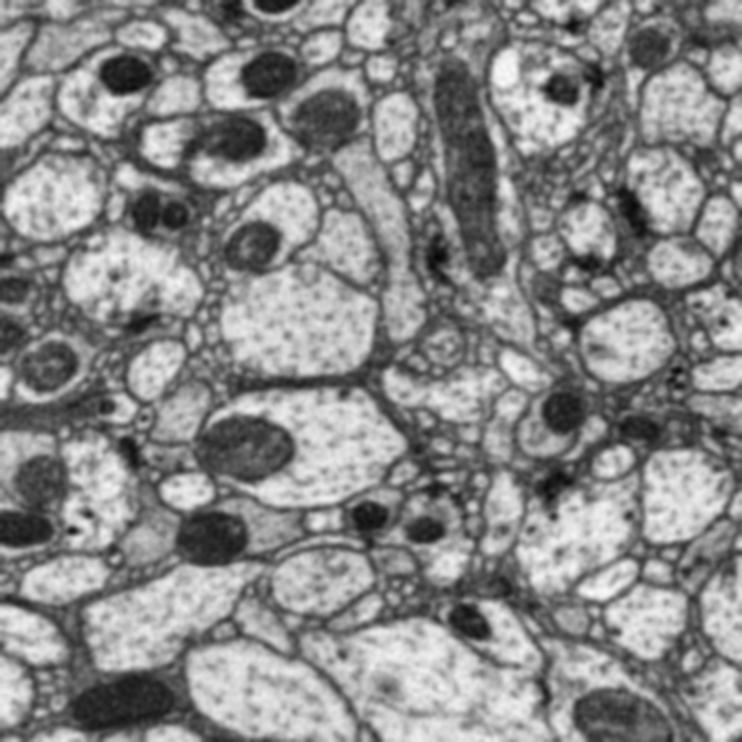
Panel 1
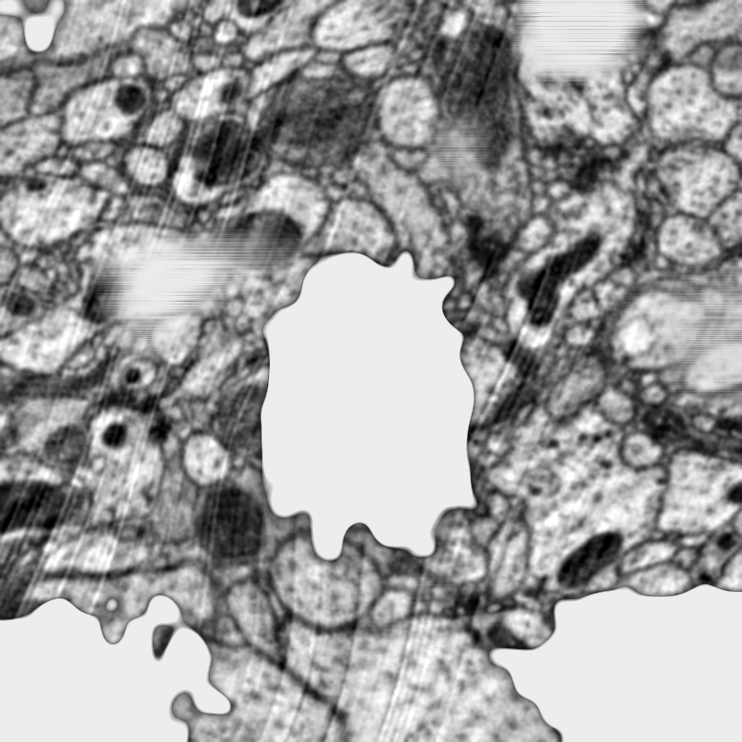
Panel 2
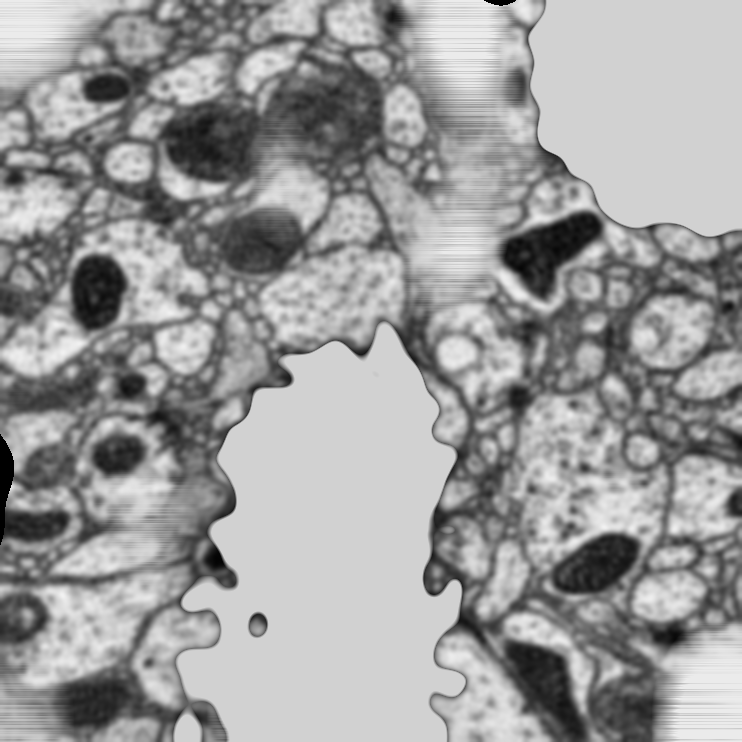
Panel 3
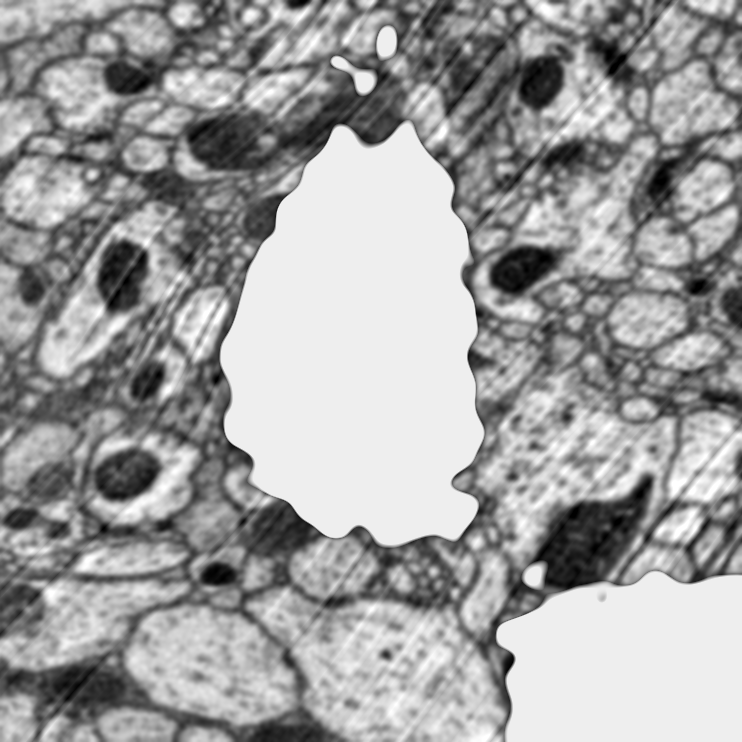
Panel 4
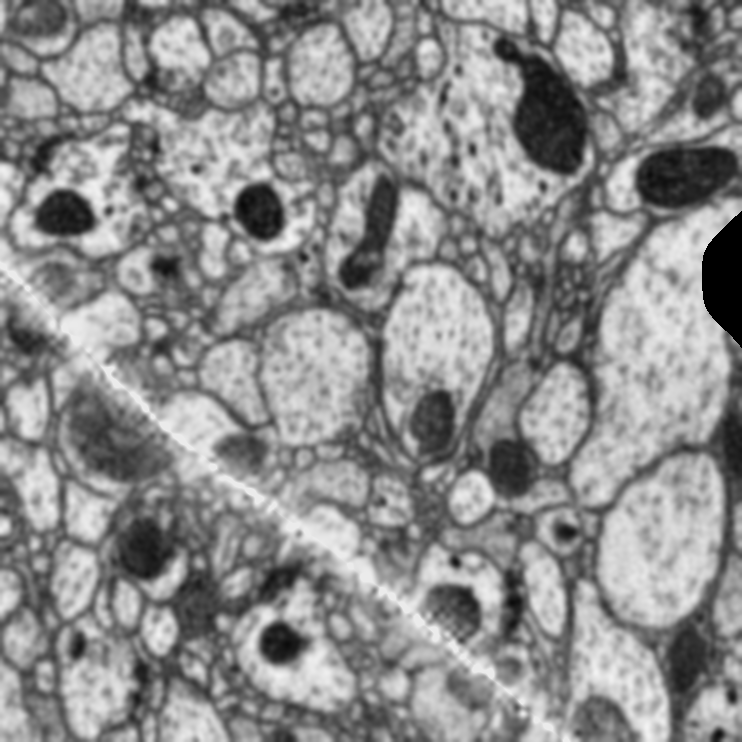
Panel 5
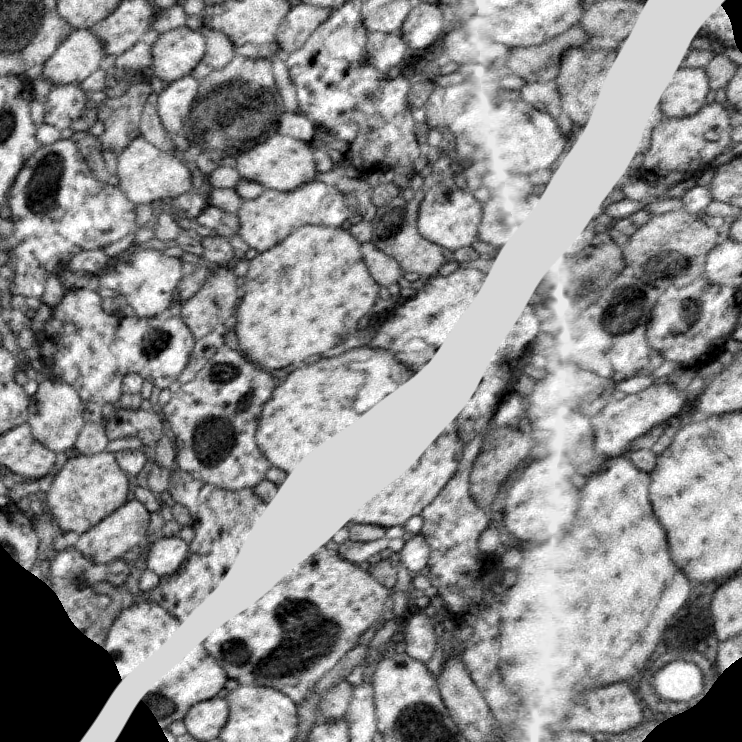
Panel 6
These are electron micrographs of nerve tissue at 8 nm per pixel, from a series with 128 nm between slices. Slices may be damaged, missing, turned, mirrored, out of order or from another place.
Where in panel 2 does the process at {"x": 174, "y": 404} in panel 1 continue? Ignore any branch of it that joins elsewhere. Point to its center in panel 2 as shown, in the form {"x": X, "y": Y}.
{"x": 218, "y": 361}

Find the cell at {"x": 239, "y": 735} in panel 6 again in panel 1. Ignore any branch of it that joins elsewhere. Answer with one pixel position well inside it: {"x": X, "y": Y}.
{"x": 646, "y": 624}

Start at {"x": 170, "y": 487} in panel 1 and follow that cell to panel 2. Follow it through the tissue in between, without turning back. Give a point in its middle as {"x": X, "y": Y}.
{"x": 204, "y": 457}

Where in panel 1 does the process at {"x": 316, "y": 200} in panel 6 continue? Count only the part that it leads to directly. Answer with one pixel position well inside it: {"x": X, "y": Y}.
{"x": 347, "y": 241}

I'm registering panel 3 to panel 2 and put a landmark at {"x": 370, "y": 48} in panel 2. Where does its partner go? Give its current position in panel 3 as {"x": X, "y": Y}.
{"x": 373, "y": 54}

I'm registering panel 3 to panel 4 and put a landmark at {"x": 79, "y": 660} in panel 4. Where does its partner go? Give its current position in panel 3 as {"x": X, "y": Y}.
{"x": 77, "y": 674}

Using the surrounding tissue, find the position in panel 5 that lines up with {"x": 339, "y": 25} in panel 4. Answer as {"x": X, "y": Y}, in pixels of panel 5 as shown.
{"x": 16, "y": 436}

